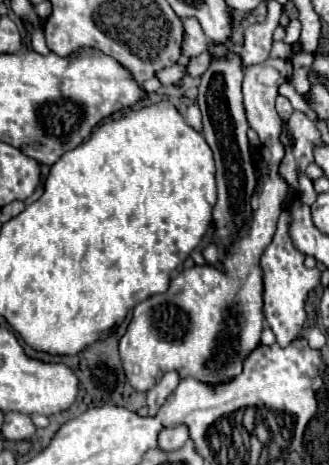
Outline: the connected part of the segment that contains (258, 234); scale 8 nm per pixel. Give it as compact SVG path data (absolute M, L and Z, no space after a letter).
M269 58L265 64L245 68L245 112L249 126L259 134L261 140L261 174L251 202L255 214L249 226L241 232L233 250L225 254L225 272L219 272L213 266L193 266L191 270L177 274L167 292L155 294L133 308L133 318L127 326L127 332L119 340L119 354L125 376L135 390L147 392L169 370L177 370L183 378L193 376L209 384L225 382L241 372L245 354L259 346L259 336L263 330L259 256L273 238L281 202L287 194L285 180L281 180L277 174L277 166L283 158L283 146L279 140L283 120L275 110L275 98L277 86L287 82L291 74L291 60Z

